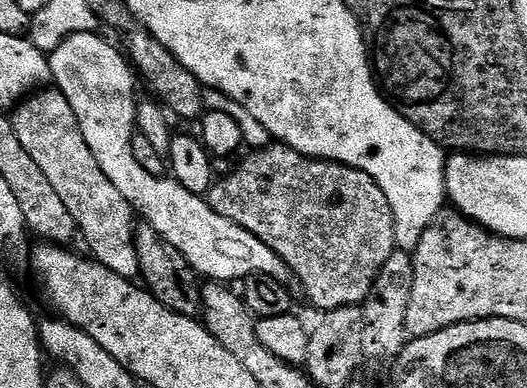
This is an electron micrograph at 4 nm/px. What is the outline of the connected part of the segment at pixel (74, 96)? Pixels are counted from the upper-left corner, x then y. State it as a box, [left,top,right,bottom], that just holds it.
[48,32,292,284]

